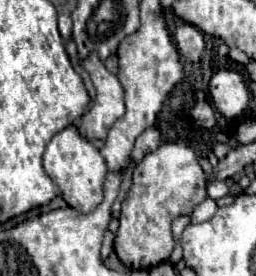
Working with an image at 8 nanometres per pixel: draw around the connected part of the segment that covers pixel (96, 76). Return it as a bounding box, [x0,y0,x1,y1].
[79,52,125,140]

